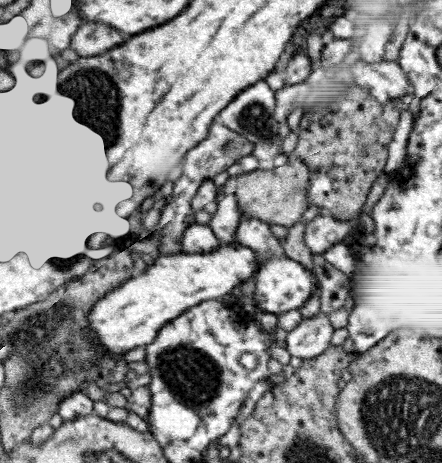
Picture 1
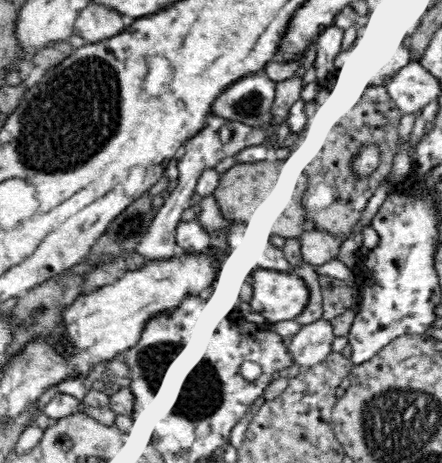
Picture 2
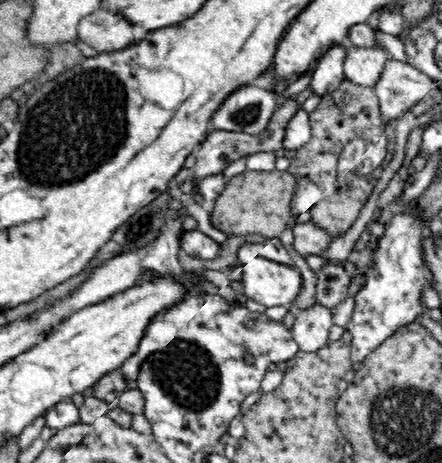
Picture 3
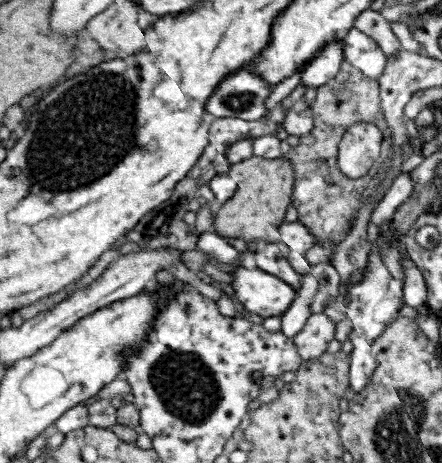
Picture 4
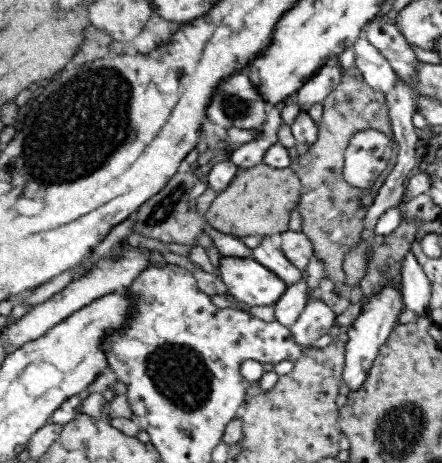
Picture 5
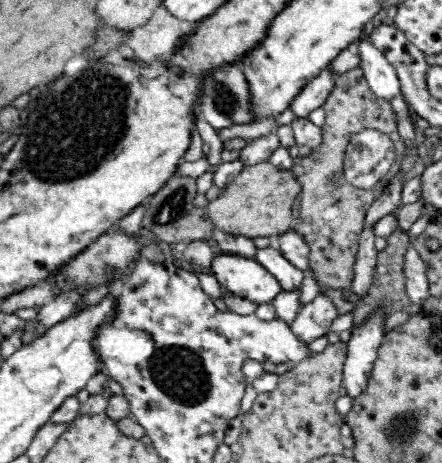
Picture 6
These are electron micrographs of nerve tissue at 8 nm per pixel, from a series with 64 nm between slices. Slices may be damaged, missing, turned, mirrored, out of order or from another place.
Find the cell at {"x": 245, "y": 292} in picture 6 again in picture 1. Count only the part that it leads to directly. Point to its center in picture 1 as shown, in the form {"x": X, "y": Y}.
{"x": 283, "y": 286}

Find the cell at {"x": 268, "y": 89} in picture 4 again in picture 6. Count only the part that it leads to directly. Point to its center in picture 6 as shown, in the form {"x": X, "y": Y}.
{"x": 227, "y": 100}

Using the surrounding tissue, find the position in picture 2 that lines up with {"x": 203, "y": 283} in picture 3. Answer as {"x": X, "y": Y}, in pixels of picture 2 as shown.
{"x": 200, "y": 273}

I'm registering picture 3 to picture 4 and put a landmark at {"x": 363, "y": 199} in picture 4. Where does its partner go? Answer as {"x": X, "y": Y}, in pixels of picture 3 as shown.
{"x": 373, "y": 202}

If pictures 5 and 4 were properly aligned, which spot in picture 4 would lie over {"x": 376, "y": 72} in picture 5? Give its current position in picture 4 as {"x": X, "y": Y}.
{"x": 371, "y": 64}

